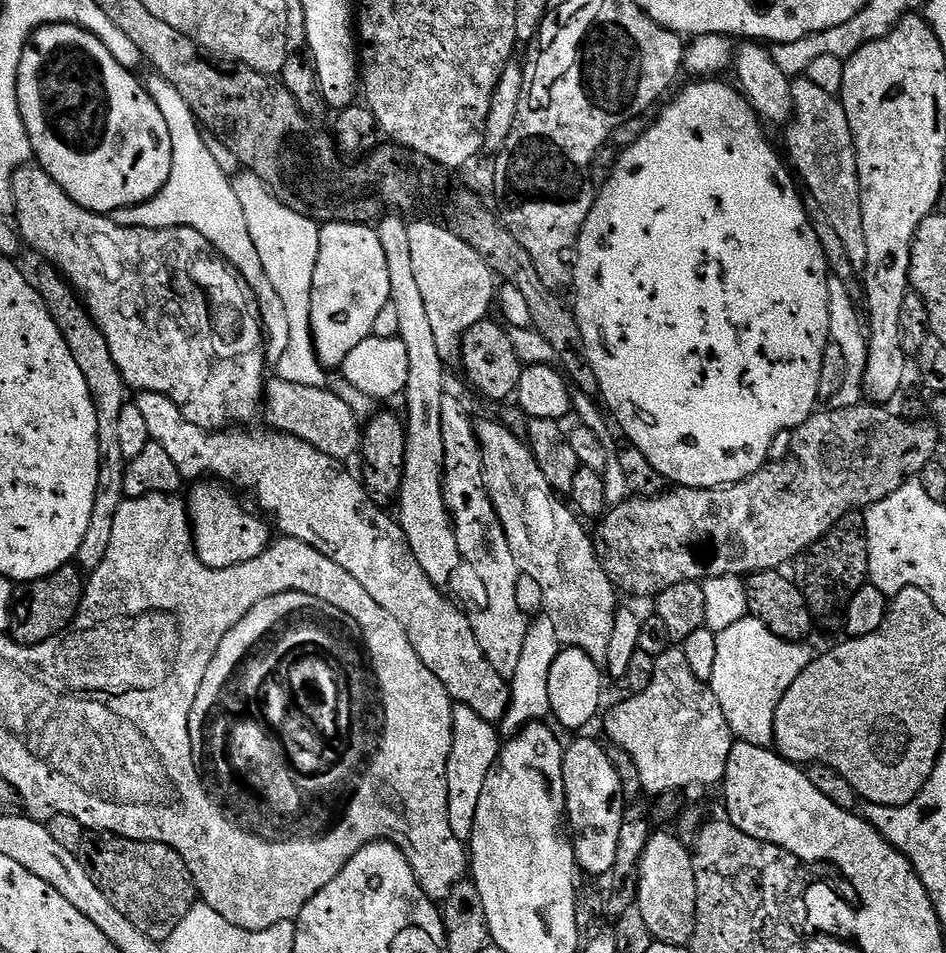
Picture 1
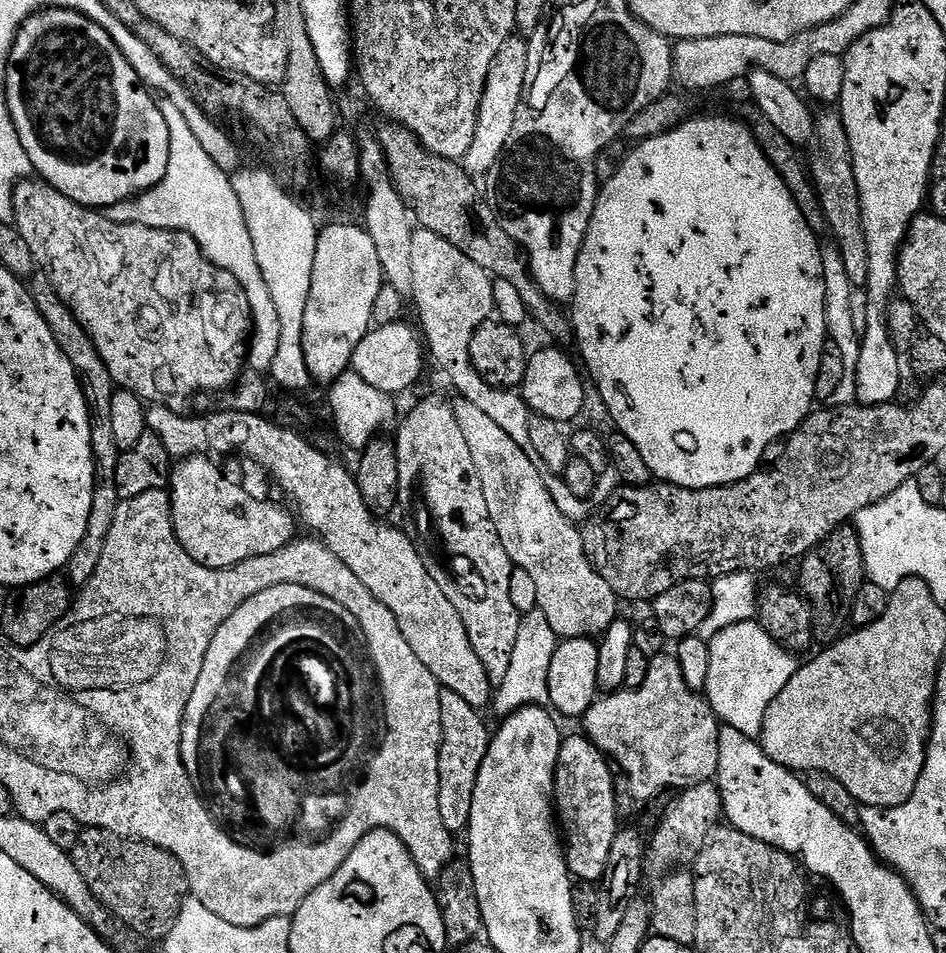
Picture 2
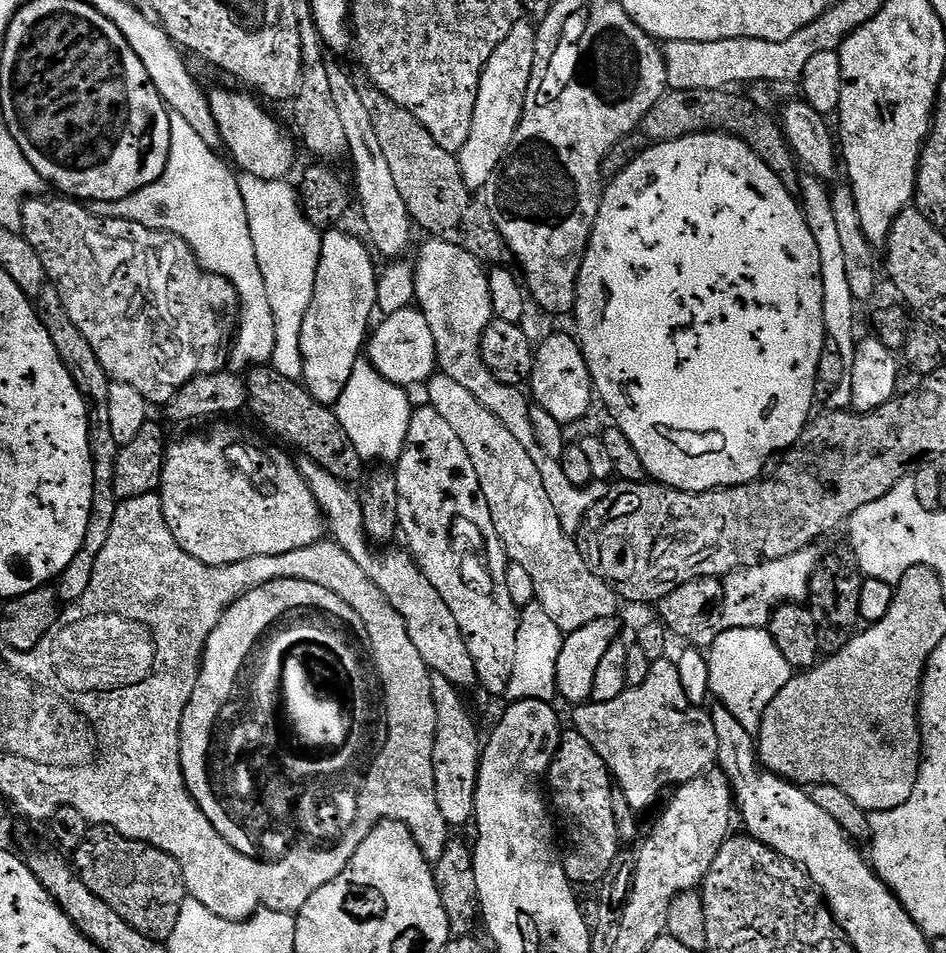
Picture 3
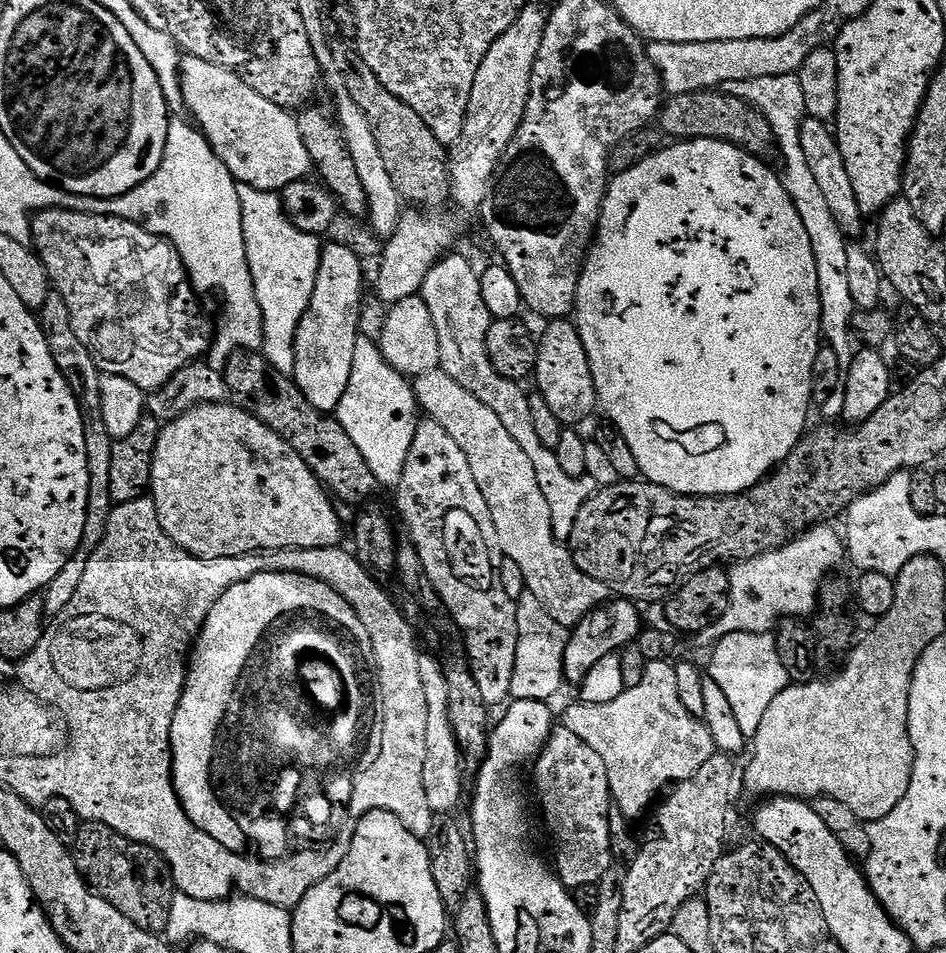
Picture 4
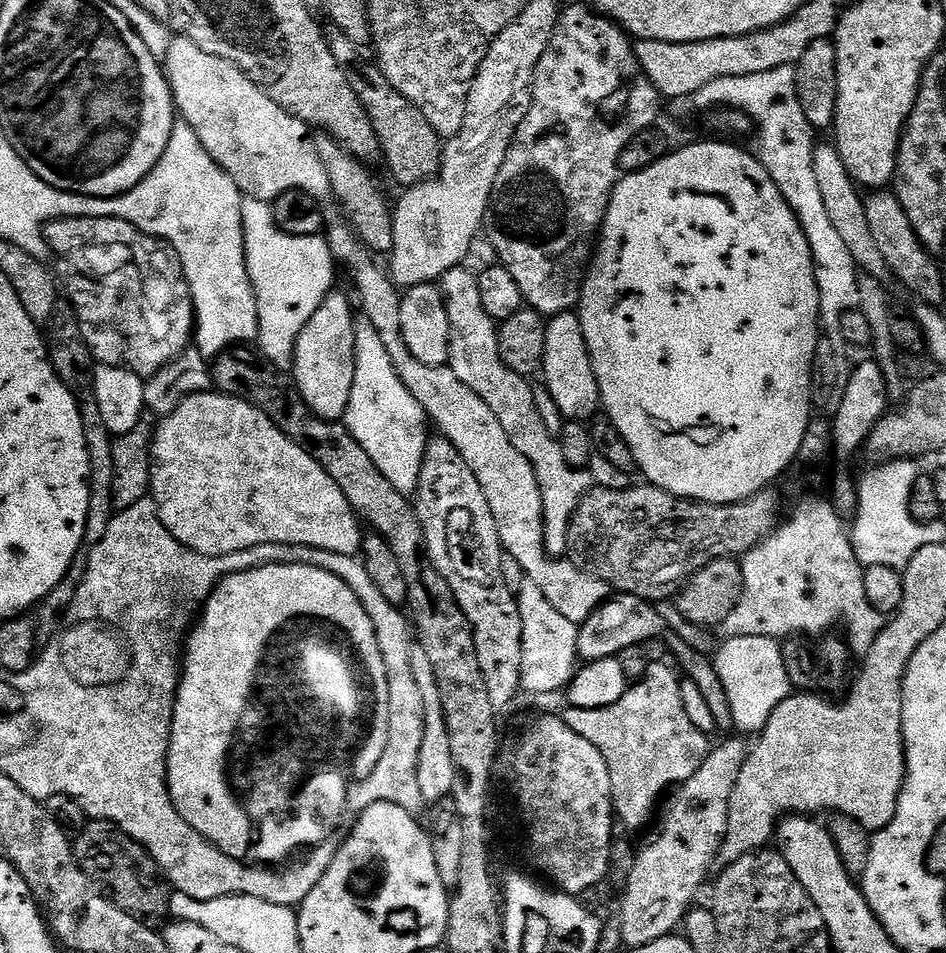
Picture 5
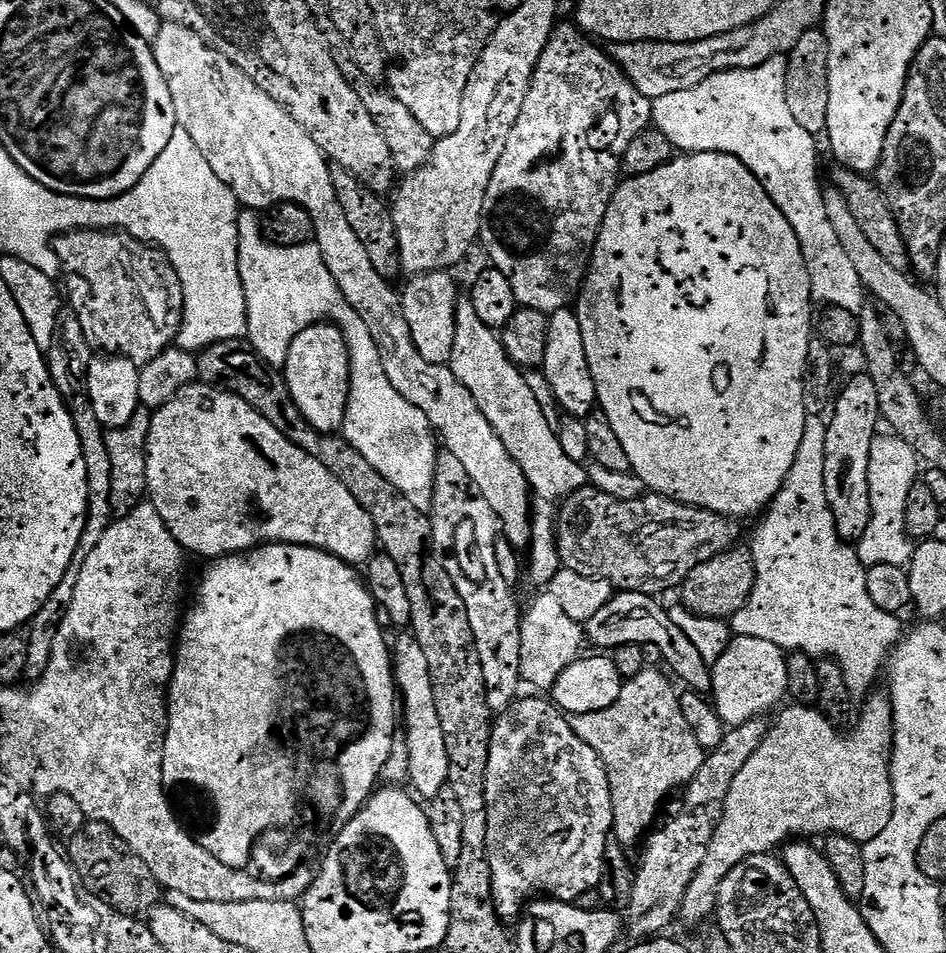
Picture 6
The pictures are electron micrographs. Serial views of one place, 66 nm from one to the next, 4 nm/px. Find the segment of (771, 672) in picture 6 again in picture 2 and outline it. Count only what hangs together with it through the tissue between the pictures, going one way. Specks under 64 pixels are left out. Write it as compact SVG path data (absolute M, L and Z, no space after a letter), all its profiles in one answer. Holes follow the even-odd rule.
M751 620L726 626L726 630L712 637L708 648L710 668L702 692L709 706L721 725L738 730L738 734L758 738L764 729L770 702L774 702L774 698L782 694L786 682L794 678L797 657L774 642L759 623Z

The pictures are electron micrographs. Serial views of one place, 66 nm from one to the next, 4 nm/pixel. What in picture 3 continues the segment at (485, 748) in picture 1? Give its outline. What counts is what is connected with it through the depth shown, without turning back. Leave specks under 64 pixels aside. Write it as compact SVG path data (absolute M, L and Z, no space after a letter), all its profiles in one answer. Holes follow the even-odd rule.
M432 674L431 697L434 698L437 727L433 748L433 768L435 776L435 798L442 816L449 827L456 828L468 823L475 815L475 795L479 772L482 736L470 716L461 696L461 691L449 679Z

